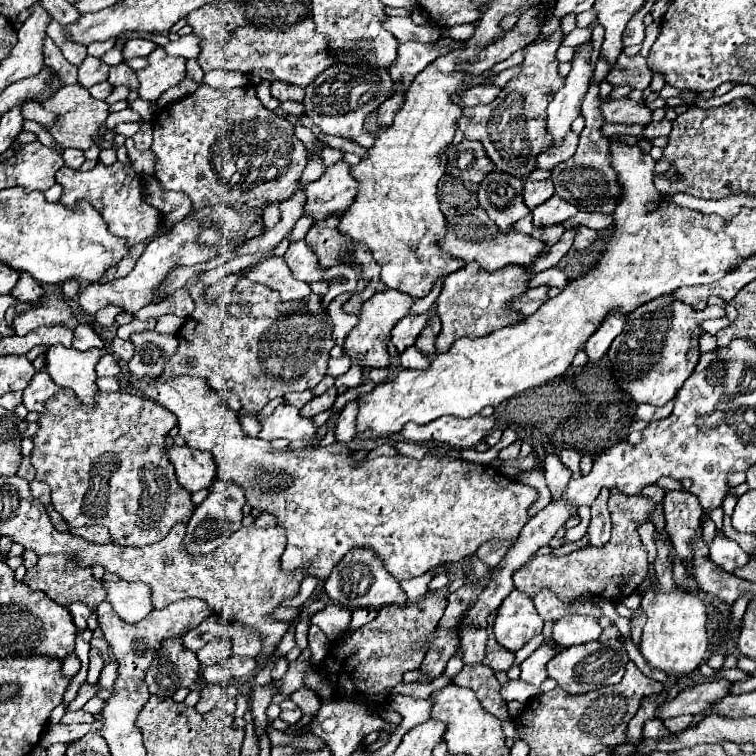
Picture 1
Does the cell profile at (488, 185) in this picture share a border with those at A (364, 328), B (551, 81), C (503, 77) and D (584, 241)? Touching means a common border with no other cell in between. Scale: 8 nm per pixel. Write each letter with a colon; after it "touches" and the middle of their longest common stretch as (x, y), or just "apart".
A: apart
B: touches (508, 173)
C: apart
D: apart

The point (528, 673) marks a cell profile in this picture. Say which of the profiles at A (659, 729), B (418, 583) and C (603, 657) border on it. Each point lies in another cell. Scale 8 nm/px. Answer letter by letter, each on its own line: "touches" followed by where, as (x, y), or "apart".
A: apart
B: apart
C: touches (547, 664)

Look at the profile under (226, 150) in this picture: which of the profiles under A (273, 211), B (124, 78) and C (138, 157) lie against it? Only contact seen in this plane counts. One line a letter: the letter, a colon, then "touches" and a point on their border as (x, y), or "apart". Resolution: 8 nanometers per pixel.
A: touches (270, 203)
B: apart
C: touches (155, 162)

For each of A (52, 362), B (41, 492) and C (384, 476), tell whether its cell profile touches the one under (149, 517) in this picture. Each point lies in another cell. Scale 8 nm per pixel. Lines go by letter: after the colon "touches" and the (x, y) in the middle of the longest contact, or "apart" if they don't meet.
A: touches (77, 397)
B: touches (49, 489)
C: touches (163, 407)

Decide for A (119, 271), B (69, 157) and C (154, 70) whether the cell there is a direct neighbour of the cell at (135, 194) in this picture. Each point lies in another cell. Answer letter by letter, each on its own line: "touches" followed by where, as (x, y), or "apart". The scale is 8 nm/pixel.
A: touches (139, 243)
B: touches (70, 167)
C: apart

